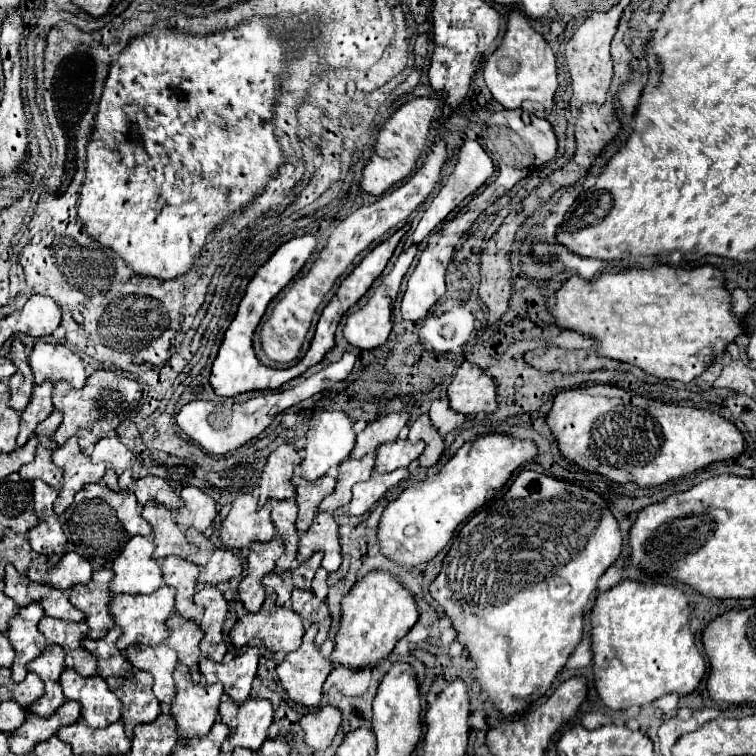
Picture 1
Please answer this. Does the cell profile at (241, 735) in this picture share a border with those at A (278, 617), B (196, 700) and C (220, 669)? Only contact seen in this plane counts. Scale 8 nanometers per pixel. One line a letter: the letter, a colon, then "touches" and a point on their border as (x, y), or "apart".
A: apart
B: touches (218, 707)
C: touches (235, 701)

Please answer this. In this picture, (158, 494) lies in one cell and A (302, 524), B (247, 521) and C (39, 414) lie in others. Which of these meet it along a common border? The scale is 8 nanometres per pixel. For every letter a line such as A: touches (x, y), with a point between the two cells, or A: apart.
A: apart
B: apart
C: apart

